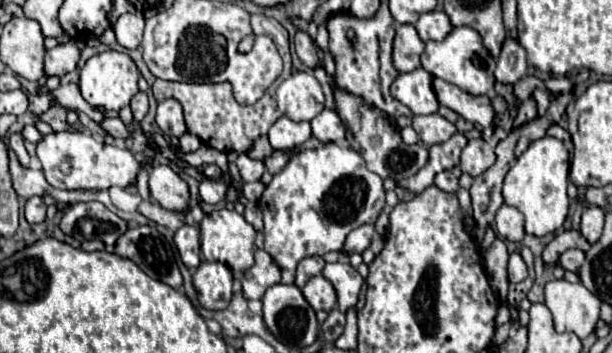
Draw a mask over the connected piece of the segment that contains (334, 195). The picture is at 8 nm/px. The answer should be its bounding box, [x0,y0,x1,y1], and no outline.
[258,143,386,271]

